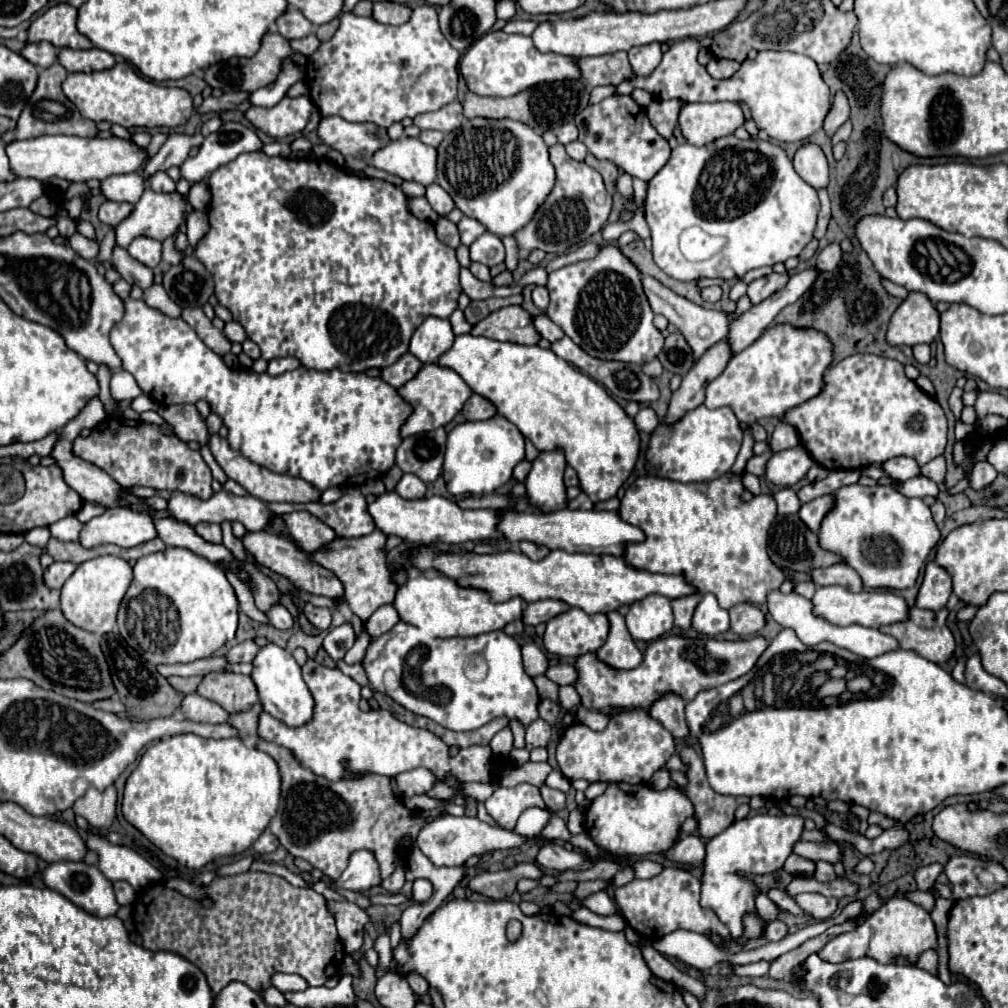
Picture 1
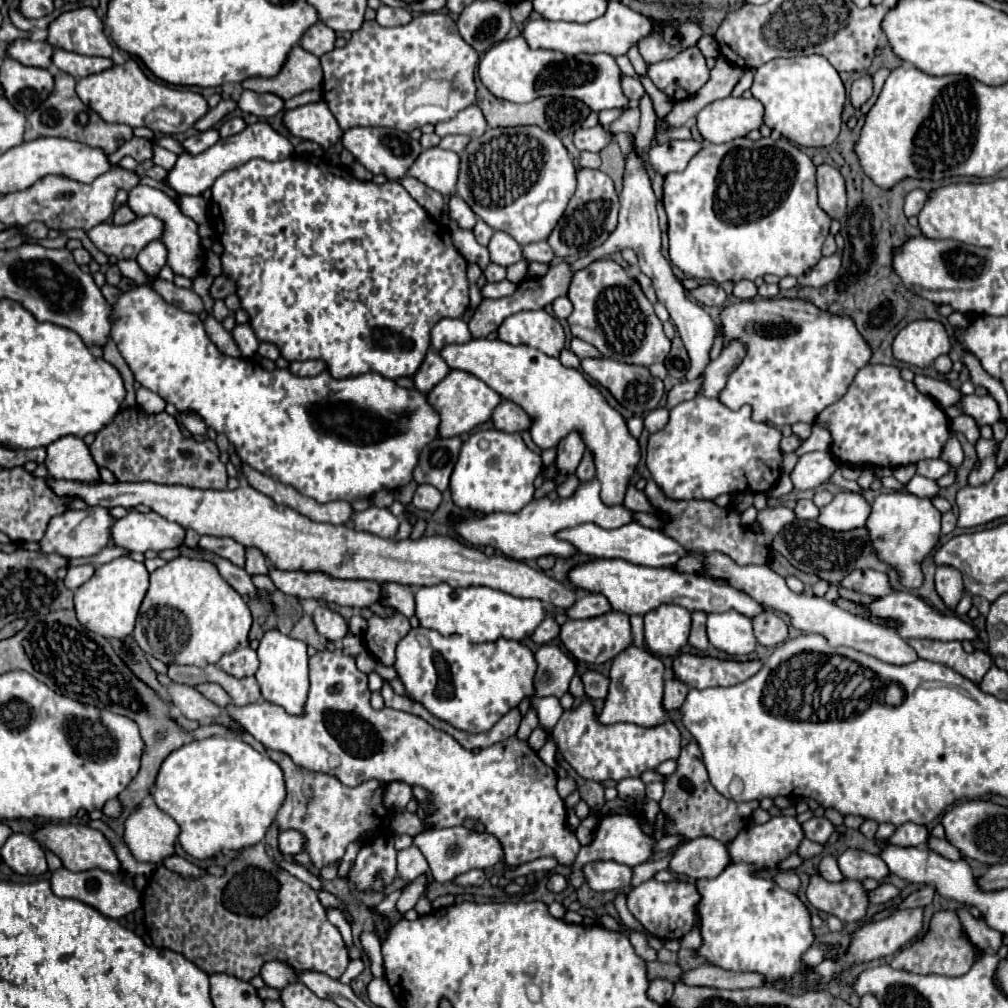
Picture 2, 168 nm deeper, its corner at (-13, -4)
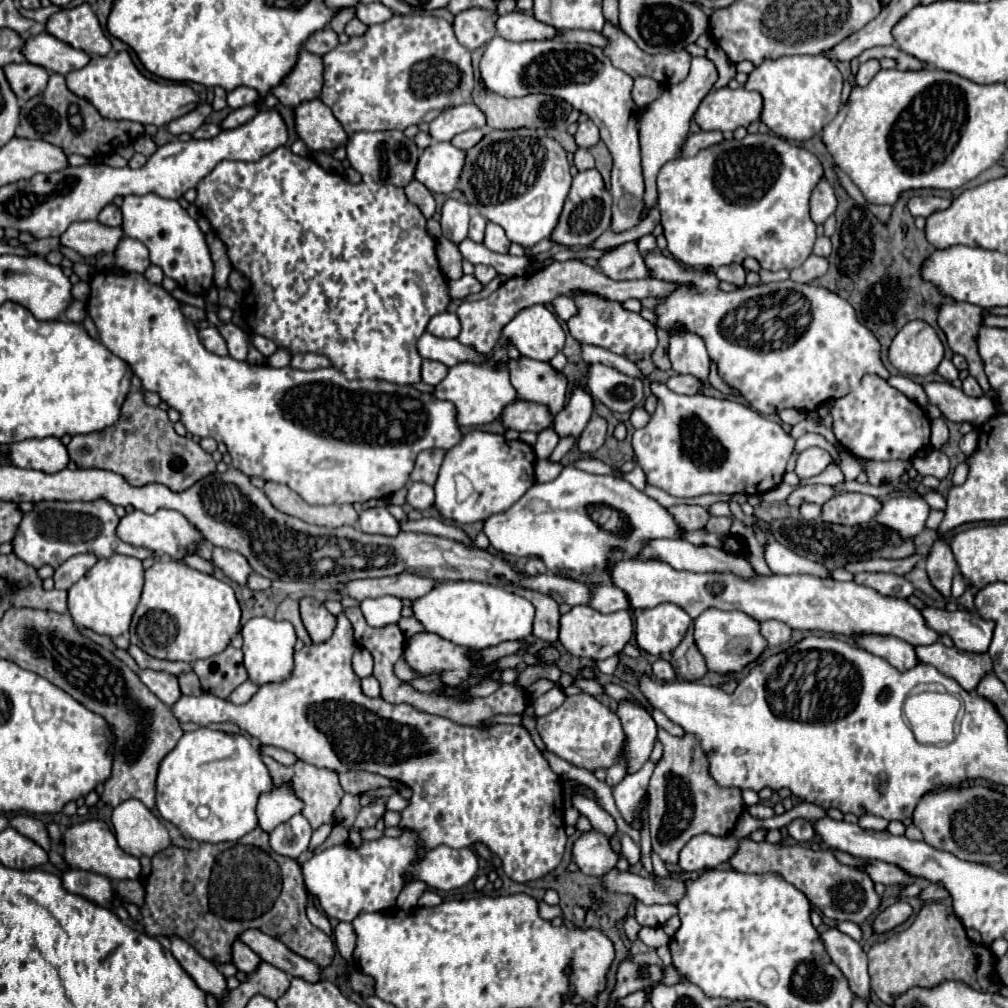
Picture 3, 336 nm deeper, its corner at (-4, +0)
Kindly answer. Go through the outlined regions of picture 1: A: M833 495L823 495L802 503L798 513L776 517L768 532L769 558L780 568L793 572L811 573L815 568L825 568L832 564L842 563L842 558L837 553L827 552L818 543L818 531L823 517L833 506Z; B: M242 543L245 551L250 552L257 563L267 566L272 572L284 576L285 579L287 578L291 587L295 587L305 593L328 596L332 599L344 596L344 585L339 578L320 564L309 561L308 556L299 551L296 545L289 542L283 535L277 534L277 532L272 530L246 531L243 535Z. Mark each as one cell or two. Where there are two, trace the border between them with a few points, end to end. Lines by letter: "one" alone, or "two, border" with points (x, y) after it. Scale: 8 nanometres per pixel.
A: two, border (798, 513), (800, 519), (812, 531), (817, 533)
B: one

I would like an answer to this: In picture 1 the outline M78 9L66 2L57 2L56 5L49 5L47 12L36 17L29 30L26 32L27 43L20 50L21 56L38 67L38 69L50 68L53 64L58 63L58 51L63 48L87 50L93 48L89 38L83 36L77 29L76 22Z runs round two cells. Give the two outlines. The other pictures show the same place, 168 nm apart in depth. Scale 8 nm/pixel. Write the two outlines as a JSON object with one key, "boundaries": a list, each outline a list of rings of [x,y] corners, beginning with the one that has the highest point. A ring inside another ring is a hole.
{"boundaries":[[[[66,2],[49,5],[47,12],[36,17],[26,32],[28,43],[50,42],[63,48],[87,50],[93,48],[89,38],[77,29],[78,9]]],[[[50,42],[26,43],[20,50],[21,56],[38,67],[38,69],[50,68],[58,63],[59,49]]]]}

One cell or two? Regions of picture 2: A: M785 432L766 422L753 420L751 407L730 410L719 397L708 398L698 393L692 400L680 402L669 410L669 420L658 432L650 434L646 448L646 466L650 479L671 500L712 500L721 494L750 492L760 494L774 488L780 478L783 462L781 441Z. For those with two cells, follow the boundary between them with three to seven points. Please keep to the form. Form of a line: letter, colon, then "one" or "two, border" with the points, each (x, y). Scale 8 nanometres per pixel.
A: one

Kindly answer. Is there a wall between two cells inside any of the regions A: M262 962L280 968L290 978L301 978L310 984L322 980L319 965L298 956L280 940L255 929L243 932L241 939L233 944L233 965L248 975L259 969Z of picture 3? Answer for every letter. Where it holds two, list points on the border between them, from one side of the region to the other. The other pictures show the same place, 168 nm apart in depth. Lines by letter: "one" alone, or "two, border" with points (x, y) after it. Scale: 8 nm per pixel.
A: two, border (240, 940), (248, 945), (262, 961)

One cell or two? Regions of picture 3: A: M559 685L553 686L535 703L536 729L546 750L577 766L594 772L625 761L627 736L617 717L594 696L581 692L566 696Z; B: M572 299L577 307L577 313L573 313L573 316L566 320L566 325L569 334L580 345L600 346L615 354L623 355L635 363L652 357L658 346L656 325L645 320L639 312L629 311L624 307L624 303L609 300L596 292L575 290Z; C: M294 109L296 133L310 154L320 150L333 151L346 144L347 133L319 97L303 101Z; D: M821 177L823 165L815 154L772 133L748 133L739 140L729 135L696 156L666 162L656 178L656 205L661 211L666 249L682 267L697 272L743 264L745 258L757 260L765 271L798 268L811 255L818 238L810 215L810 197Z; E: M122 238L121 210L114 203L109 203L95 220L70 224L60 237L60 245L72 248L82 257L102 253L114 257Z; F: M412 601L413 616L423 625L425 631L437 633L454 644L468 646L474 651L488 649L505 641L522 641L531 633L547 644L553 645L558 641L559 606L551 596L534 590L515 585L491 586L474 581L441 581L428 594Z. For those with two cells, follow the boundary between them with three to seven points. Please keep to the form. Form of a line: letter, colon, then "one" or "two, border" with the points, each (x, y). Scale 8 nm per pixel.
A: two, border (566, 696), (558, 707), (547, 714), (537, 717)
B: one
C: one
D: one
E: two, border (95, 219), (106, 225), (119, 225), (121, 227)
F: two, border (504, 586), (522, 595), (533, 606), (535, 610), (532, 619), (532, 632)

